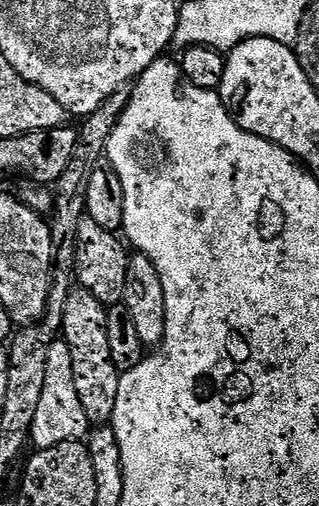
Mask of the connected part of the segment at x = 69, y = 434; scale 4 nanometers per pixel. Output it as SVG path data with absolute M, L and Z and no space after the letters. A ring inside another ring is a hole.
M57 338L52 341L46 354L46 380L42 386L42 399L38 401L38 414L34 414L31 443L41 449L58 446L58 442L67 440L83 441L90 432L86 410L82 410L84 399L74 382L74 362L70 346L63 338Z

